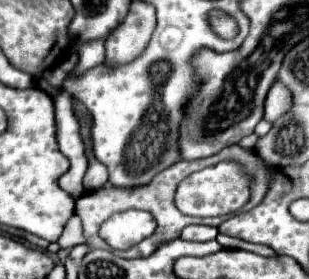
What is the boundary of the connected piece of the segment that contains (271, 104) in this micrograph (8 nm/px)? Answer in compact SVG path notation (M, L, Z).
M274 82L266 96L266 106L264 106L264 118L274 122L278 116L282 116L290 108L290 92L280 84Z

